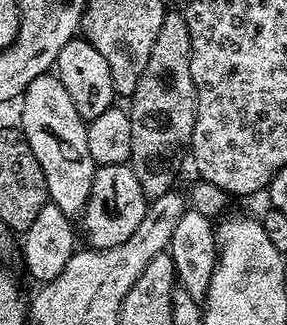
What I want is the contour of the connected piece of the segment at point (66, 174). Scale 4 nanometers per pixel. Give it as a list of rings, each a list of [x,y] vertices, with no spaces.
[[[51,72],[37,76],[24,92],[19,110],[19,122],[41,172],[45,172],[47,197],[61,212],[69,216],[82,215],[93,188],[93,176],[97,169],[93,156],[89,156],[87,122],[77,112],[65,84]]]

